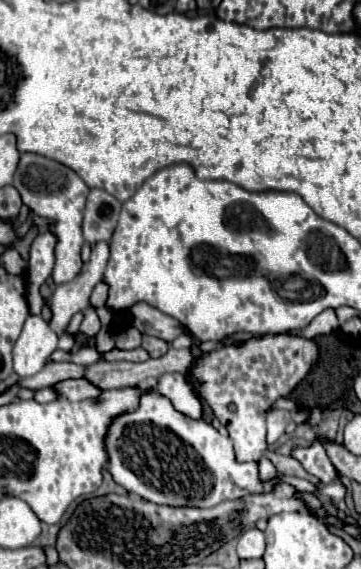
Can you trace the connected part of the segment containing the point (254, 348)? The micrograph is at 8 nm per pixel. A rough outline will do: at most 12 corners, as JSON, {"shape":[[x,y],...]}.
{"shape":[[265,334],[205,352],[189,376],[239,462],[267,450],[267,412],[319,348]]}

